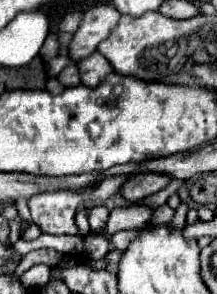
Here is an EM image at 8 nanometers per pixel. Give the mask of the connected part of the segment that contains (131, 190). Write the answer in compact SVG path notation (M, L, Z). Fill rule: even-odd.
M148 172L148 174L138 174L136 178L130 178L120 194L130 200L130 202L136 202L140 198L146 198L146 196L152 196L156 192L160 192L162 188L166 188L172 180L168 178L168 174L156 174L156 172Z

